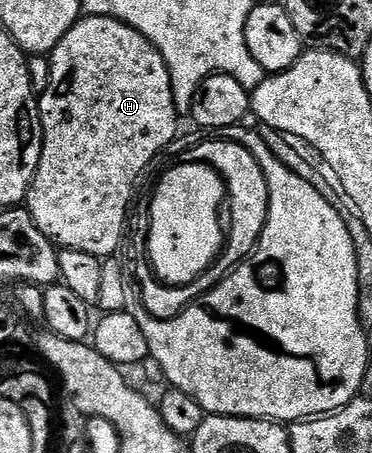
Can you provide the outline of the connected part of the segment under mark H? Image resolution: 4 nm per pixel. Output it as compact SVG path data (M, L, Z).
M89 16L77 20L76 24L58 42L58 46L50 54L52 73L48 85L39 93L40 125L42 126L42 154L38 162L38 170L28 191L26 207L34 218L38 230L46 234L46 238L60 248L70 250L86 250L86 254L94 254L101 258L112 258L117 255L120 243L124 240L124 219L128 216L128 203L132 200L132 187L140 176L140 171L171 142L176 136L176 107L172 83L168 73L168 63L162 58L160 51L138 30L130 25L115 20L113 16Z

